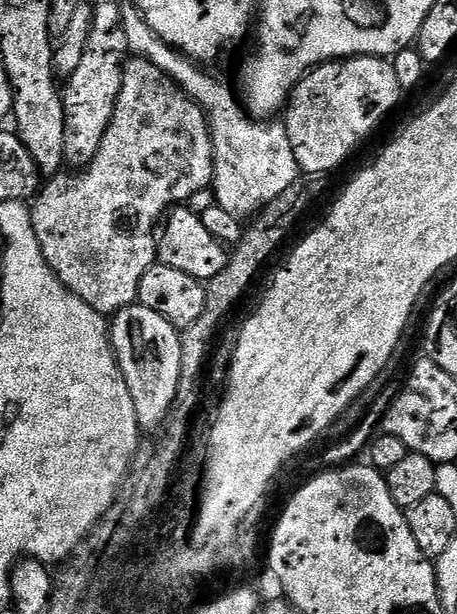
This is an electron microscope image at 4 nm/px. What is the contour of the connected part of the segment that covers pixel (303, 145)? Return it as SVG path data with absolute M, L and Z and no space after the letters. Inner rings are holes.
M382 56L340 58L314 67L300 79L284 111L284 125L296 154L299 171L306 176L319 176L318 174L326 174L329 170L344 165L349 160L350 153L393 112L398 97L403 97L403 94L404 91L396 80L393 61Z

